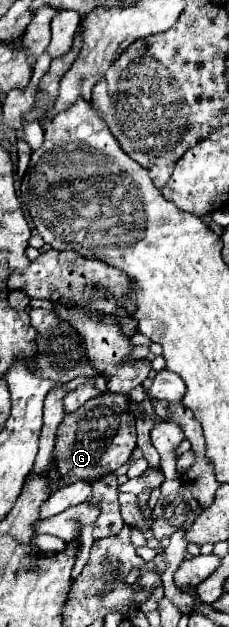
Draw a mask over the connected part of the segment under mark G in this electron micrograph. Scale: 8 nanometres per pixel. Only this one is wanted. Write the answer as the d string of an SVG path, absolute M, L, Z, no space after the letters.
M105 393L87 401L75 413L67 413L57 429L57 473L61 475L63 485L75 481L93 481L101 475L117 471L123 463L129 461L137 433L135 421L129 411L129 403L123 395Z

